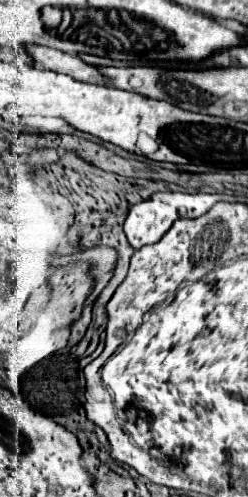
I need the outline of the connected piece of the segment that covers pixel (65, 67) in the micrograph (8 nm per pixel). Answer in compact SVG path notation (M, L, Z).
M27 47L27 53L37 61L37 65L41 65L49 71L65 73L65 75L69 75L77 81L85 81L85 83L109 85L109 79L105 75L101 75L97 67L87 65L77 55L61 53L57 49L47 49L47 47Z

